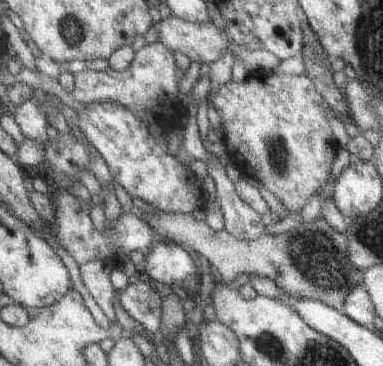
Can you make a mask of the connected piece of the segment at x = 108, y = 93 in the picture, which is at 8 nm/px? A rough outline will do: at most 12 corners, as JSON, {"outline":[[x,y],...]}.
{"outline":[[157,41],[125,71],[74,73],[71,96],[117,103],[149,127],[181,124],[173,51]]}

